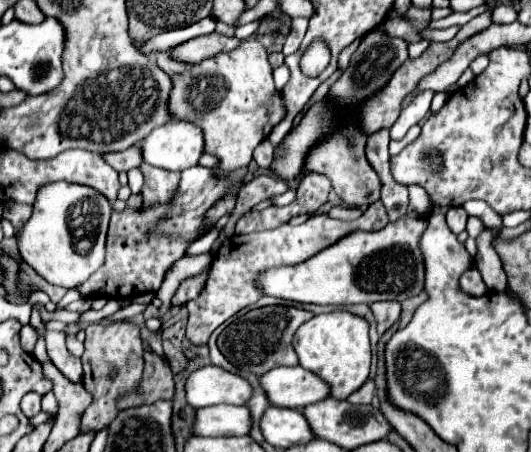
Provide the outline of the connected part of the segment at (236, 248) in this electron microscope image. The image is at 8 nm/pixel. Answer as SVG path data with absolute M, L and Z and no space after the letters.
M376 201L356 221L342 221L342 219L332 219L328 213L316 213L298 227L282 225L272 231L248 233L248 235L226 239L214 255L202 293L196 299L186 303L188 313L190 313L188 325L186 325L188 341L194 345L206 345L218 325L222 325L226 319L230 319L234 313L238 313L246 305L256 303L262 297L258 279L264 271L280 267L280 265L298 265L356 229L376 231L376 229L386 227L386 223L388 223L386 209L380 201Z

